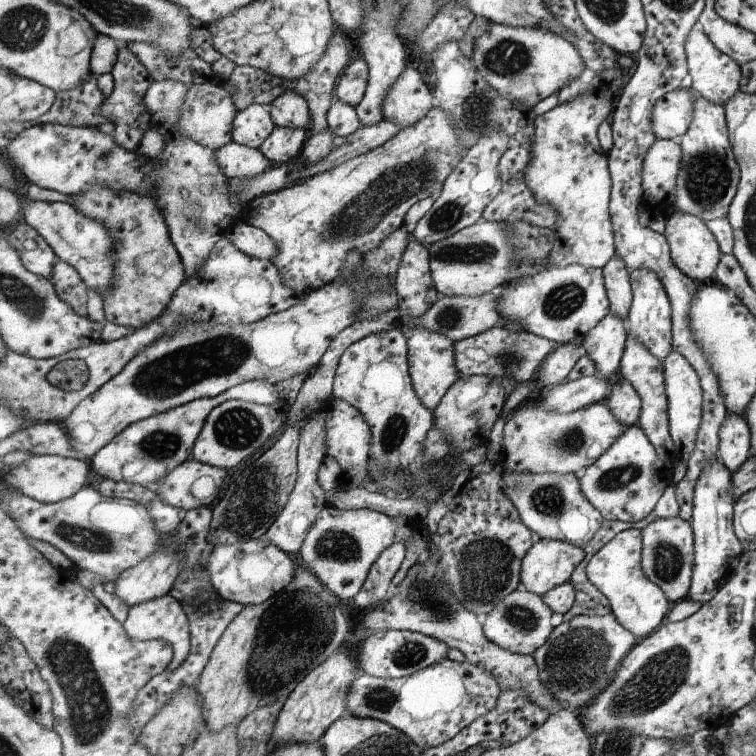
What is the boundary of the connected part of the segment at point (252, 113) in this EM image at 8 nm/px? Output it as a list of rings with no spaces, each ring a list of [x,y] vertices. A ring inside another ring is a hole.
[[[253,103],[235,117],[234,141],[260,149],[276,127],[270,107]]]

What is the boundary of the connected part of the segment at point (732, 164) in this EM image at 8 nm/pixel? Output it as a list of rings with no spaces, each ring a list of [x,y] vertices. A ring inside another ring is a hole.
[[[700,94],[695,104],[694,123],[685,136],[680,138],[683,148],[682,171],[678,176],[679,194],[675,207],[711,222],[729,217],[736,186],[740,177],[737,161],[734,159],[730,139],[726,108],[713,104]]]

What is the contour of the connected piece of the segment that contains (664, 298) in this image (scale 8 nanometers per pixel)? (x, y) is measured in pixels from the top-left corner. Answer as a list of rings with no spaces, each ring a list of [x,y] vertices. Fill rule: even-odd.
[[[640,267],[630,275],[634,288],[634,299],[628,329],[641,344],[647,344],[647,348],[663,361],[674,351],[674,324],[670,296],[657,272]]]

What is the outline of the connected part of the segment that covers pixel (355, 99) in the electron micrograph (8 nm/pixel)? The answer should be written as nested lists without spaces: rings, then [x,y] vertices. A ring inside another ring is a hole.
[[[365,59],[350,64],[338,79],[336,94],[341,102],[351,106],[362,103],[370,83],[370,68]]]

